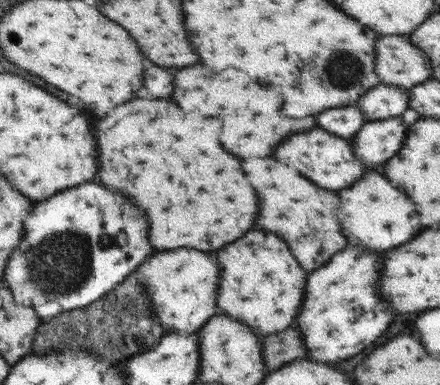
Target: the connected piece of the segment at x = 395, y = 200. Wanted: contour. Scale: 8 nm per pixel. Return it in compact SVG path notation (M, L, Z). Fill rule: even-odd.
M366 173L366 177L356 181L350 189L340 191L338 211L340 211L342 231L348 237L350 245L360 243L364 247L384 251L408 243L422 231L422 225L418 223L420 217L416 205L400 189L396 189L386 177L378 173Z

